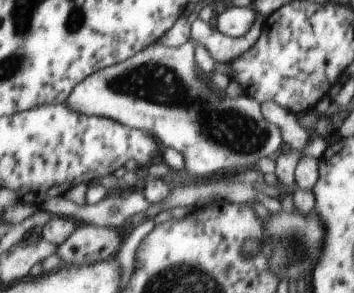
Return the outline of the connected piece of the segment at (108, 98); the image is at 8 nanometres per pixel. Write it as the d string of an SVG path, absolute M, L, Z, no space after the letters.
M190 41L179 47L156 42L118 66L97 70L86 77L75 86L74 92L64 104L78 114L115 119L133 129L155 135L165 148L173 148L182 154L186 170L195 177L204 178L226 168L252 169L260 158L272 158L274 152L282 146L282 136L280 128L262 116L261 103L246 92L236 98L228 98L224 92L206 82L199 70L194 61L194 45Z

